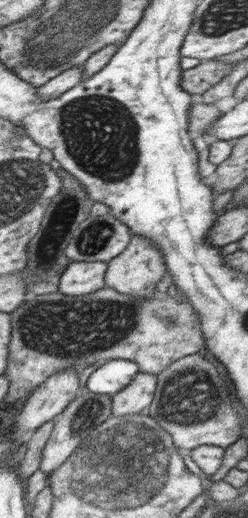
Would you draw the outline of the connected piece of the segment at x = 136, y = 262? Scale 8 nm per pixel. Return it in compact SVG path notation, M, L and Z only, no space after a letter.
M136 233L131 236L128 248L121 255L114 257L114 260L108 262L107 265L105 286L120 294L140 299L152 298L156 294L156 284L162 280L166 271L162 252L152 244L152 240L136 236Z

